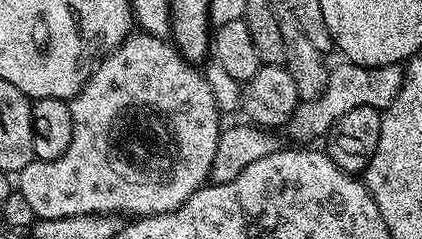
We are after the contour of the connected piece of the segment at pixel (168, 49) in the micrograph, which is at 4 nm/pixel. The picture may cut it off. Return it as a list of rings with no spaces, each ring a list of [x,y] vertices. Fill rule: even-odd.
[[[142,32],[132,33],[114,52],[107,55],[94,72],[87,77],[87,83],[80,88],[78,94],[70,99],[71,111],[77,120],[73,140],[69,140],[69,148],[65,148],[65,156],[57,156],[57,160],[29,163],[17,175],[17,192],[29,200],[36,219],[60,218],[61,216],[81,216],[82,214],[117,214],[126,216],[146,216],[148,214],[164,214],[185,204],[193,192],[208,185],[211,177],[211,165],[221,131],[221,111],[217,108],[217,100],[213,98],[213,88],[209,88],[207,75],[202,69],[196,68],[186,58],[179,55],[178,50],[166,38],[158,38]]]

